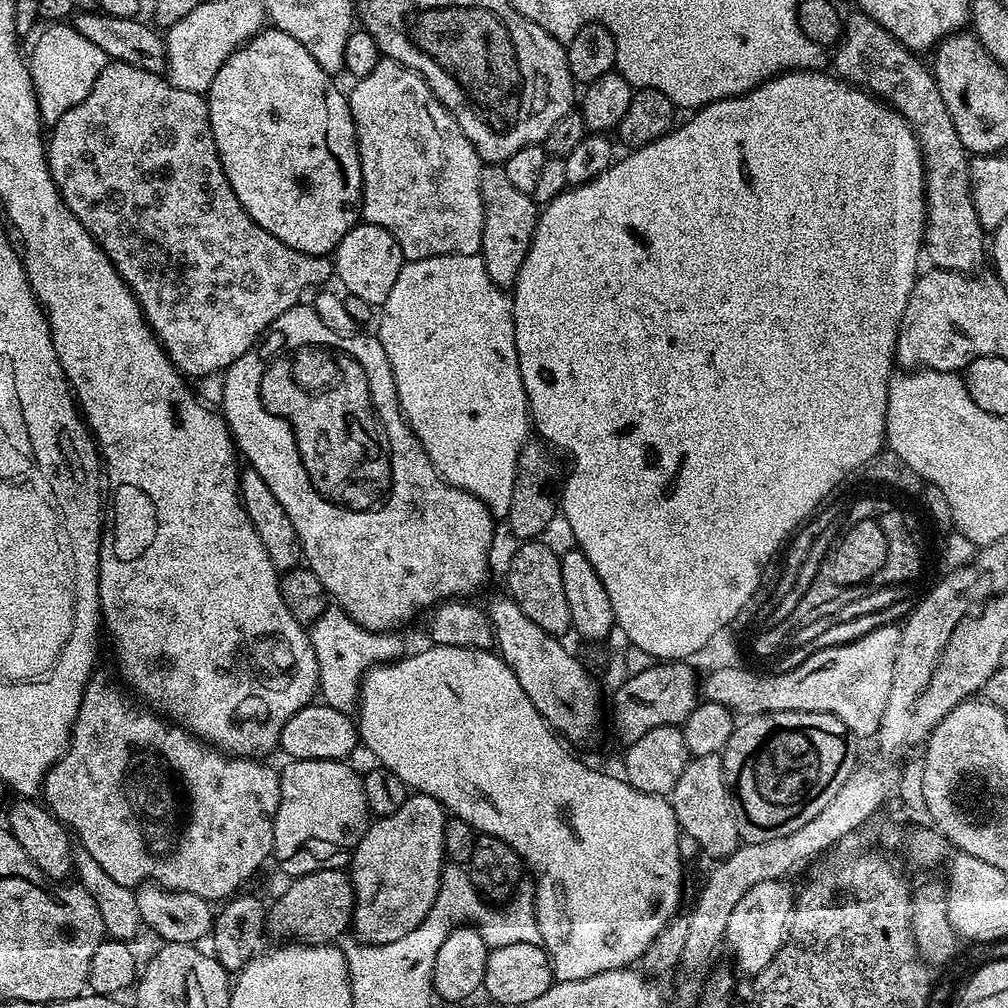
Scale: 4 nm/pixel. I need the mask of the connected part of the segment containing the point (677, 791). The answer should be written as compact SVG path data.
M706 754L691 757L686 770L682 770L682 778L674 782L670 803L676 821L680 823L681 833L687 839L689 836L706 855L713 856L713 861L723 860L728 856L730 846L741 843L738 822L732 813L732 793L728 790L724 777L724 762L720 756Z

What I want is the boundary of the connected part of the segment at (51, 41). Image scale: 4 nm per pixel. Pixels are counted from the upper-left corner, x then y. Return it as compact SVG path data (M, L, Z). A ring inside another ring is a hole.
M52 22L36 40L32 48L32 60L27 61L28 71L32 73L32 85L36 91L36 101L40 107L40 119L45 125L51 126L66 114L94 86L98 74L110 63L107 56L94 42L86 42L82 34L73 30L71 23Z

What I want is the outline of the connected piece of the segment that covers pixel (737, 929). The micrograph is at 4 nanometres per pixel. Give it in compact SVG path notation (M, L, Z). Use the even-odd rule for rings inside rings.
M784 878L758 882L753 889L746 891L731 911L724 939L726 948L728 946L736 955L734 968L740 976L741 974L748 976L747 978L759 976L762 970L766 970L766 966L770 966L774 954L778 954L778 950L784 945L794 907L794 888L792 892L788 882Z

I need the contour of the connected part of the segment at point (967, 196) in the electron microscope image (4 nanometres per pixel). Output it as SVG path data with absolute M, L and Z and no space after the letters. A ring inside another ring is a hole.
M853 10L847 13L842 24L842 39L835 49L836 57L831 57L835 75L841 80L863 88L877 100L889 104L896 112L901 112L904 120L916 135L920 143L920 152L924 156L924 199L928 205L928 219L924 230L926 260L933 267L950 269L953 272L973 273L983 260L986 260L986 230L980 224L978 210L974 210L972 201L972 179L970 178L970 153L964 147L962 138L958 138L958 130L954 130L954 118L950 118L950 110L946 110L946 102L942 102L942 90L938 90L938 82L932 74L931 67L924 64L917 53L912 52L890 30L886 30L877 20L867 16L865 12Z

